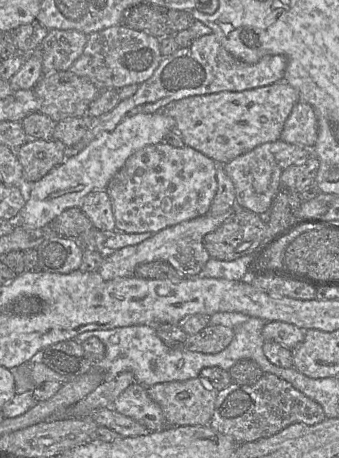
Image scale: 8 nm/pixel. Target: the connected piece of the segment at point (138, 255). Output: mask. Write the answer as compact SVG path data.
M209 213L173 226L169 226L150 238L136 245L125 246L115 251L102 251L104 259L97 270L104 280L111 280L121 277L135 276L136 268L143 263L153 261L164 261L169 263L185 277L197 277L211 258L204 247L203 238L206 234L214 231L228 217L228 214L210 215Z

